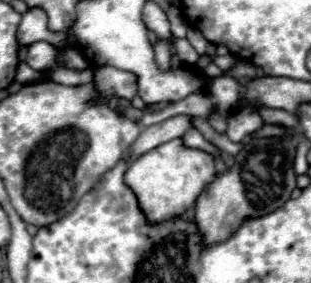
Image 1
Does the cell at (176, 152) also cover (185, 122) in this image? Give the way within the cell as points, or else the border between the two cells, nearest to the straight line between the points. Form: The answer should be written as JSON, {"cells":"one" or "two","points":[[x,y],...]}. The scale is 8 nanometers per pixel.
{"cells":"two","points":[[132,160],[158,147],[161,143],[166,143],[171,141],[171,139],[182,138]]}

